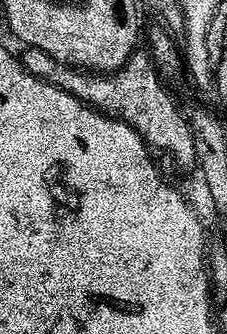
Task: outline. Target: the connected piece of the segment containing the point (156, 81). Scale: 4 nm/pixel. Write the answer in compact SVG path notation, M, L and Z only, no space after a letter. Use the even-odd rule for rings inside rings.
M32 45L26 46L22 52L18 54L18 58L25 71L29 71L29 75L37 75L37 79L69 91L69 95L81 99L100 113L132 125L152 150L160 149L163 153L171 153L172 159L181 168L191 169L195 165L194 137L191 134L188 114L179 110L174 95L163 86L164 78L146 52L132 53L117 72L109 74L91 73L87 69L75 69L71 65L57 63L53 55L48 55Z

